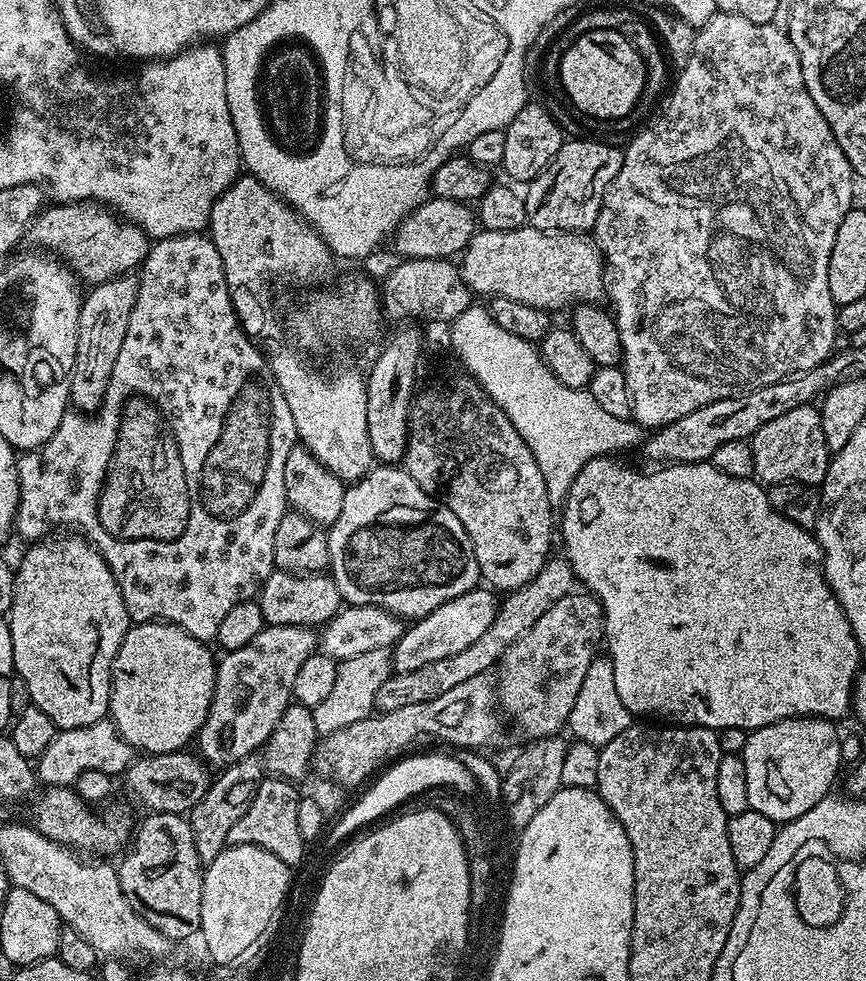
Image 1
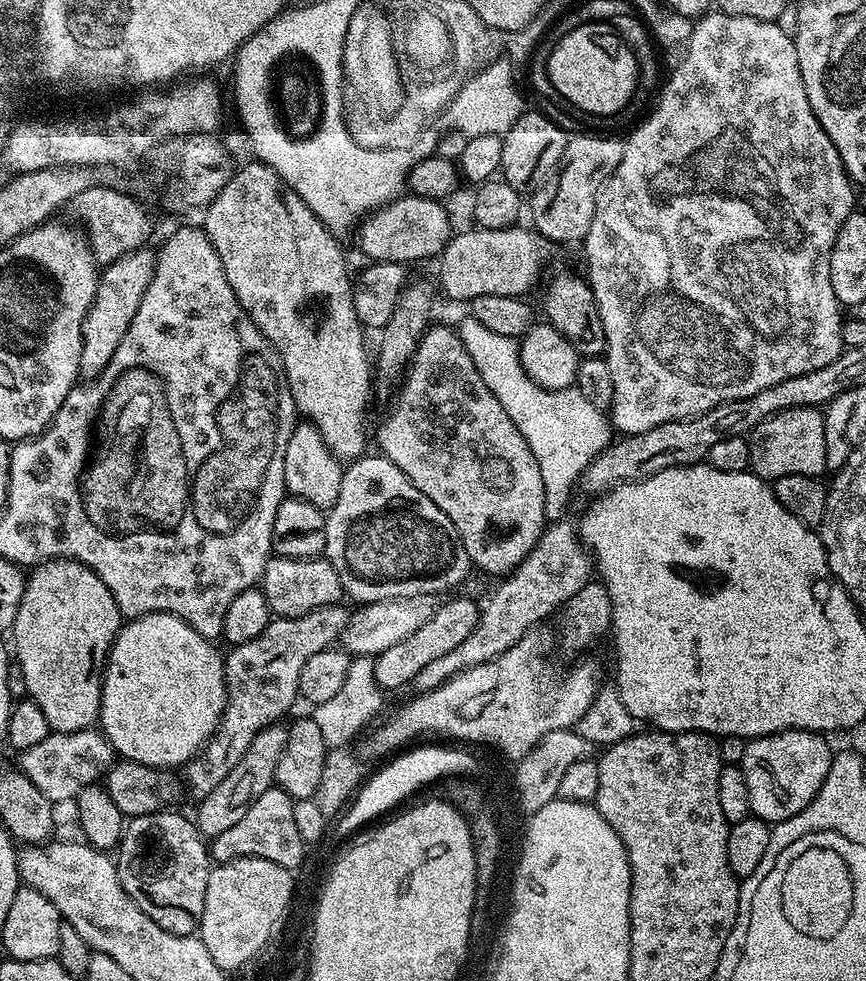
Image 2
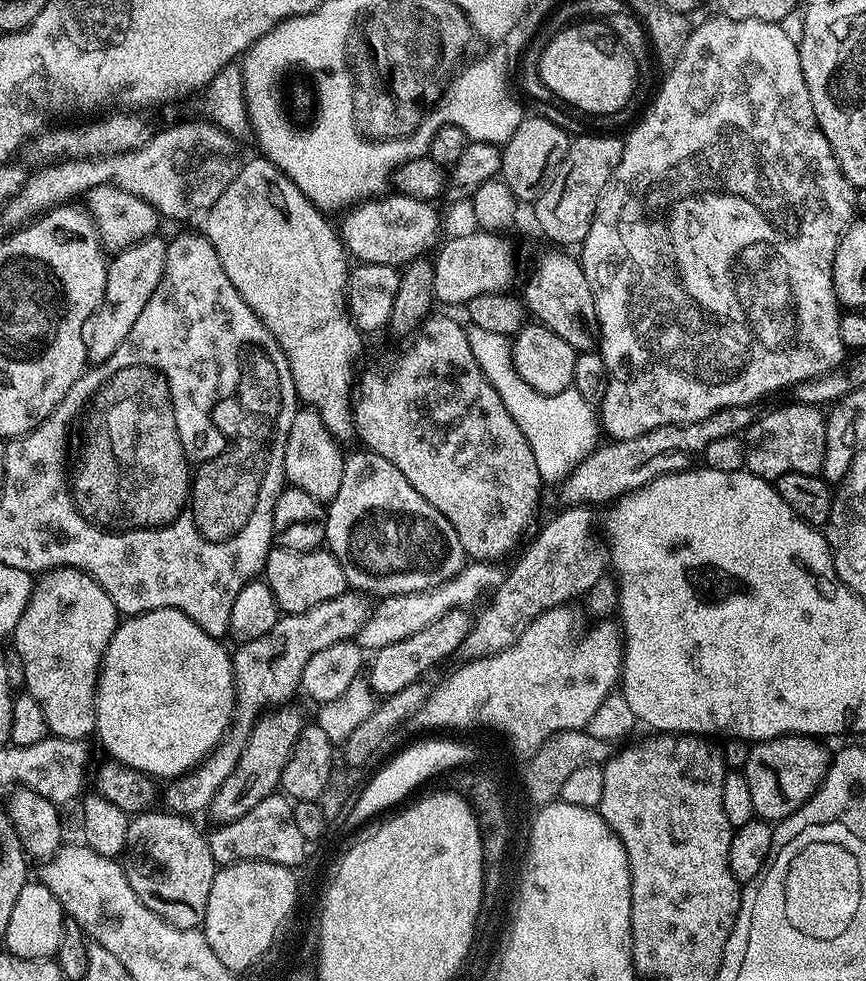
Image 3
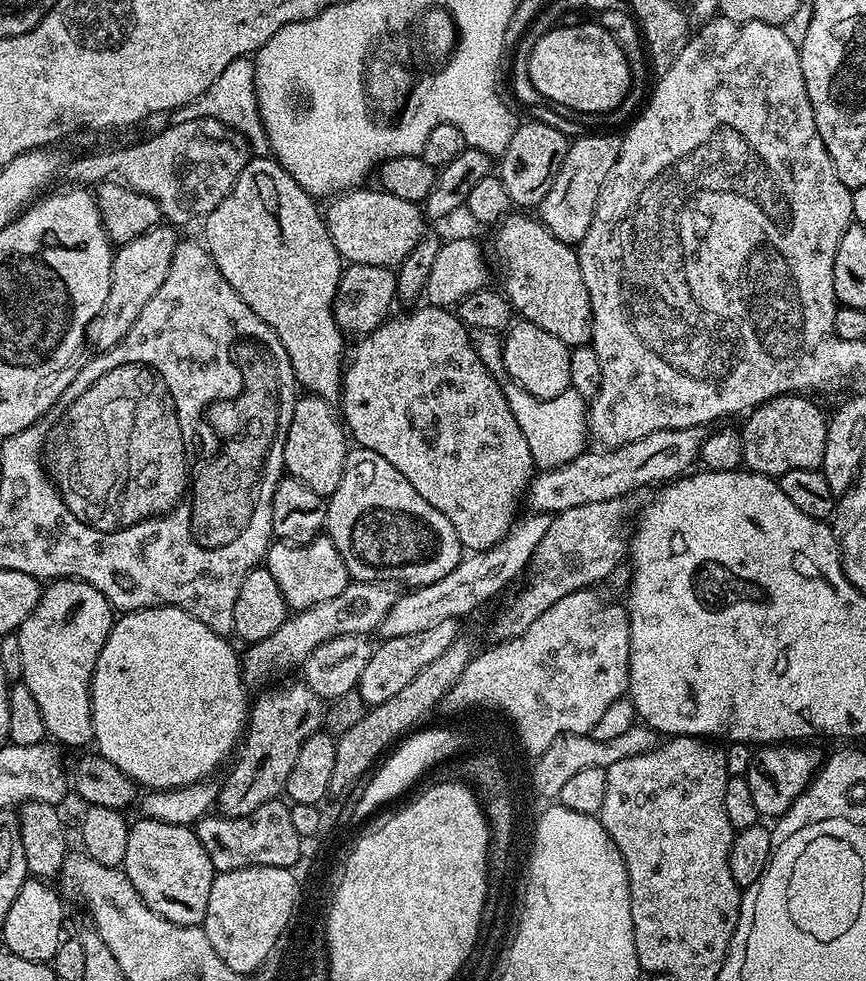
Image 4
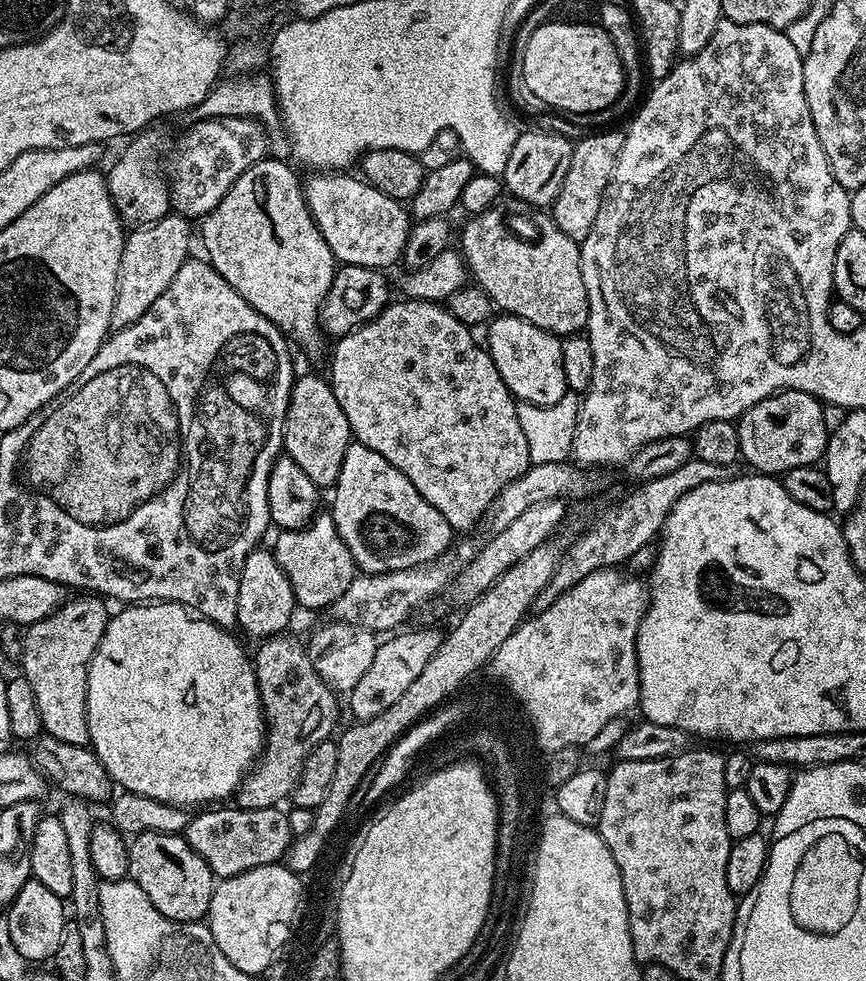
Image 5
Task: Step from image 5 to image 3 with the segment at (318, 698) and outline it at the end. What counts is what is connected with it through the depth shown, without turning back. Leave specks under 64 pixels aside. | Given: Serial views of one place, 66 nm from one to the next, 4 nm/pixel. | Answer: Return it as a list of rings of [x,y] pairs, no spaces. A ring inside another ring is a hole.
[[[282,703],[265,711],[253,724],[242,750],[242,758],[238,758],[238,766],[234,766],[234,774],[230,774],[230,778],[218,786],[218,794],[214,794],[212,799],[210,815],[216,822],[225,824],[234,822],[234,818],[242,818],[242,814],[254,810],[262,798],[273,795],[279,789],[282,772],[286,770],[294,746],[306,727],[304,712],[294,703]]]

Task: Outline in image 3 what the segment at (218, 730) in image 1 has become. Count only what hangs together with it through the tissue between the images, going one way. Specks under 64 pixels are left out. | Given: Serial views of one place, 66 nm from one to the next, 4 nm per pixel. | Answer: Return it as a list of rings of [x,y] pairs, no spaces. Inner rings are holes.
[[[347,590],[329,601],[318,602],[318,606],[310,606],[310,610],[281,615],[270,634],[262,634],[262,638],[240,644],[237,652],[231,653],[236,679],[236,715],[231,729],[215,752],[197,765],[195,770],[169,783],[172,785],[164,792],[163,807],[172,815],[185,818],[196,818],[203,808],[204,811],[211,809],[214,794],[218,794],[218,786],[222,786],[222,782],[226,782],[226,778],[234,774],[234,766],[238,766],[244,744],[261,713],[269,706],[287,703],[295,697],[292,695],[300,688],[306,662],[310,662],[310,658],[314,658],[318,650],[326,650],[326,646],[359,637],[362,626],[366,626],[373,609],[374,600],[369,593]]]

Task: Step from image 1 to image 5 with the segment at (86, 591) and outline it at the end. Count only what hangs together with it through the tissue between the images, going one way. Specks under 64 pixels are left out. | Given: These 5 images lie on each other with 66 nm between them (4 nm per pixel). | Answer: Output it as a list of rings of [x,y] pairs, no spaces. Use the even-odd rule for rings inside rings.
[[[76,594],[73,600],[65,599],[51,616],[27,625],[22,636],[23,651],[22,675],[28,679],[34,690],[34,699],[38,702],[38,710],[42,714],[42,726],[47,735],[58,738],[62,742],[70,742],[81,746],[89,743],[88,739],[88,664],[92,655],[98,650],[98,642],[102,642],[102,634],[110,619],[110,611],[103,599],[96,594]]]

